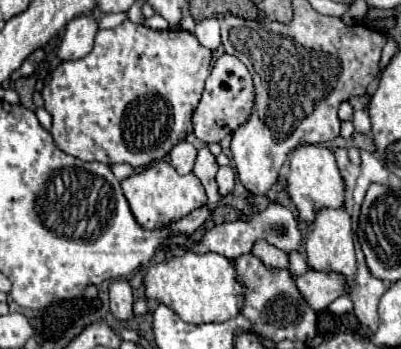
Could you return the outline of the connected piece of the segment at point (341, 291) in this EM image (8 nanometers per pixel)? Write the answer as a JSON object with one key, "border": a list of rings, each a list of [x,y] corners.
{"border":[[[307,270],[303,276],[295,278],[295,282],[303,298],[315,312],[325,310],[333,300],[349,294],[347,280],[343,280],[343,276],[339,276],[337,272]]]}

